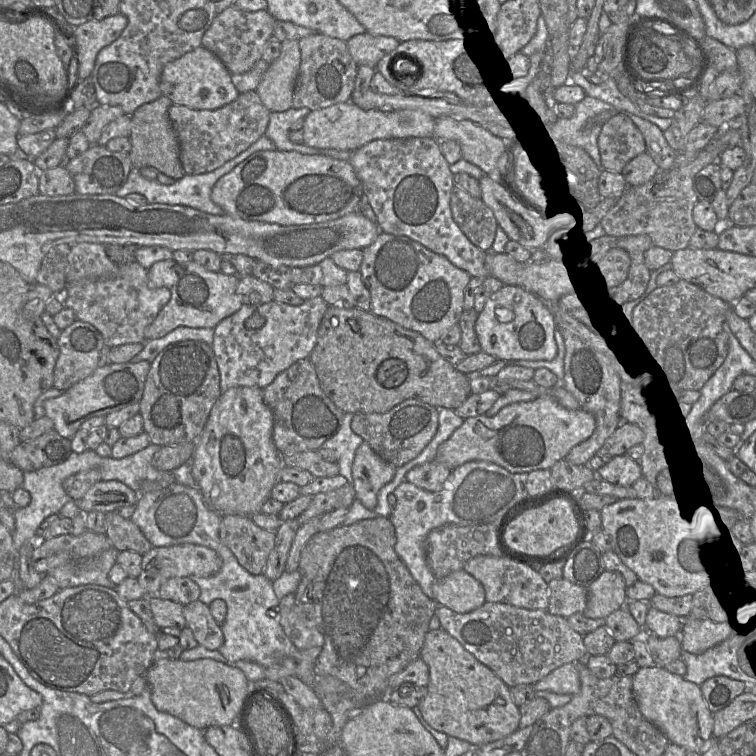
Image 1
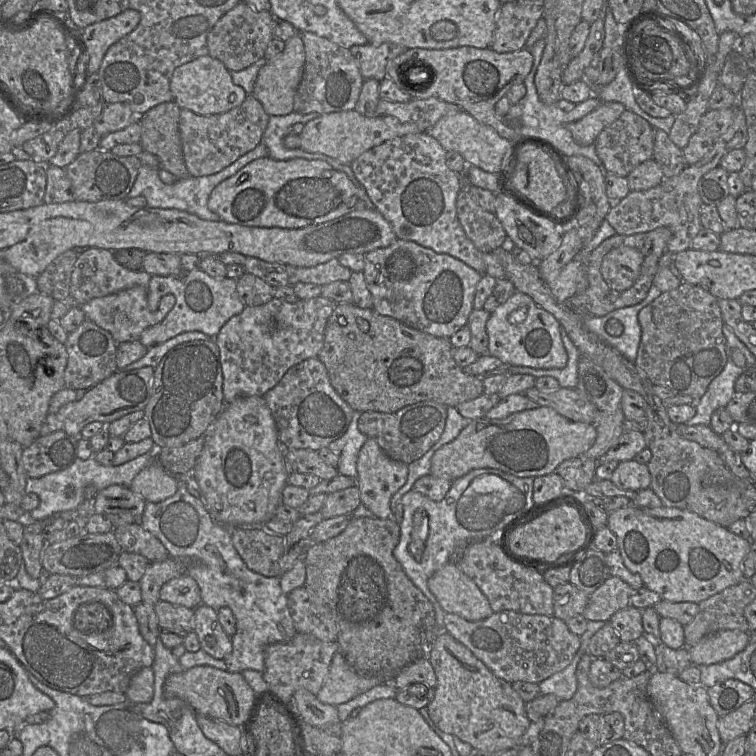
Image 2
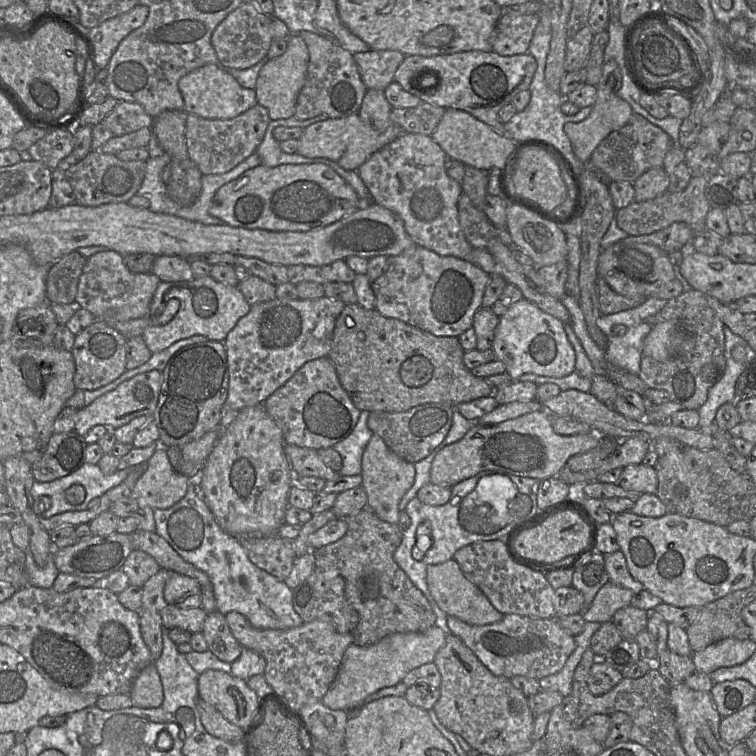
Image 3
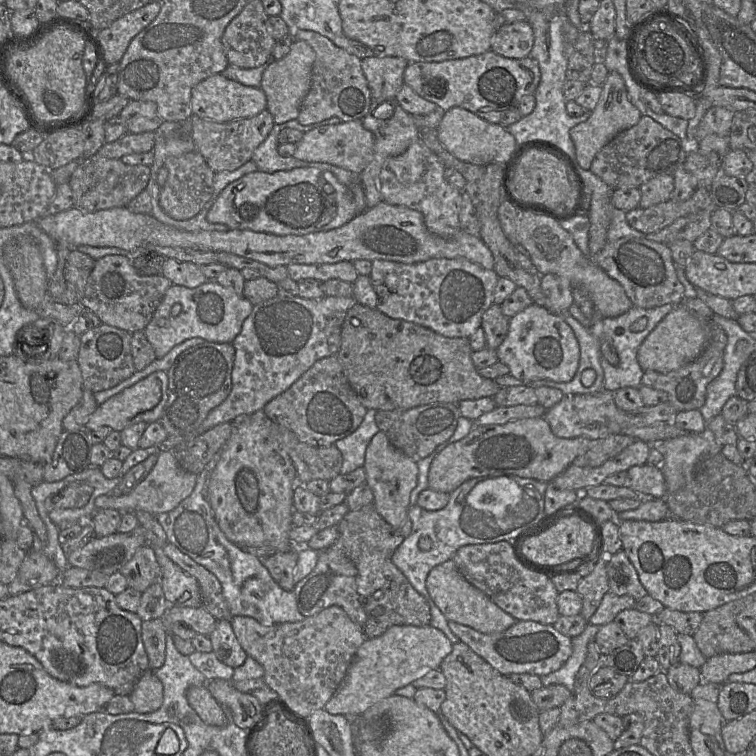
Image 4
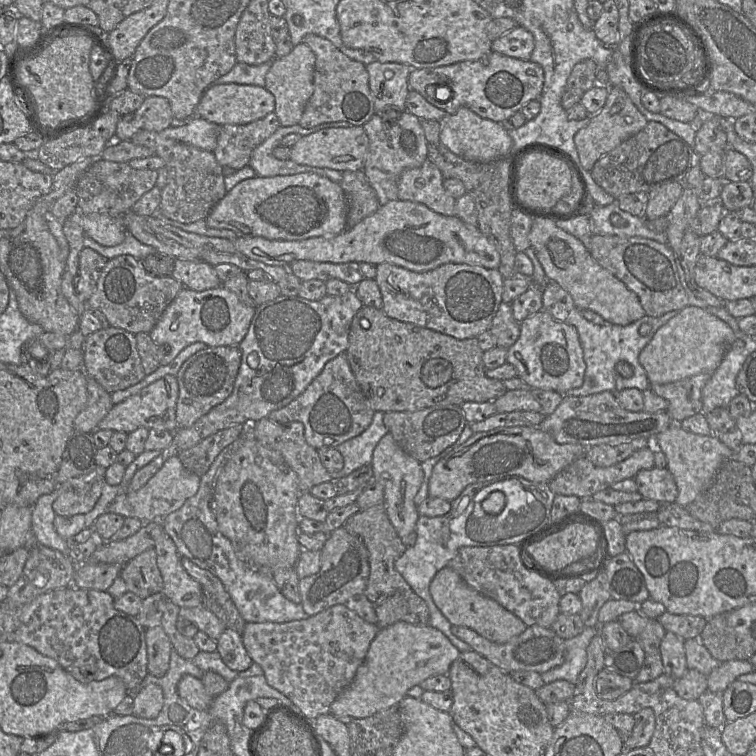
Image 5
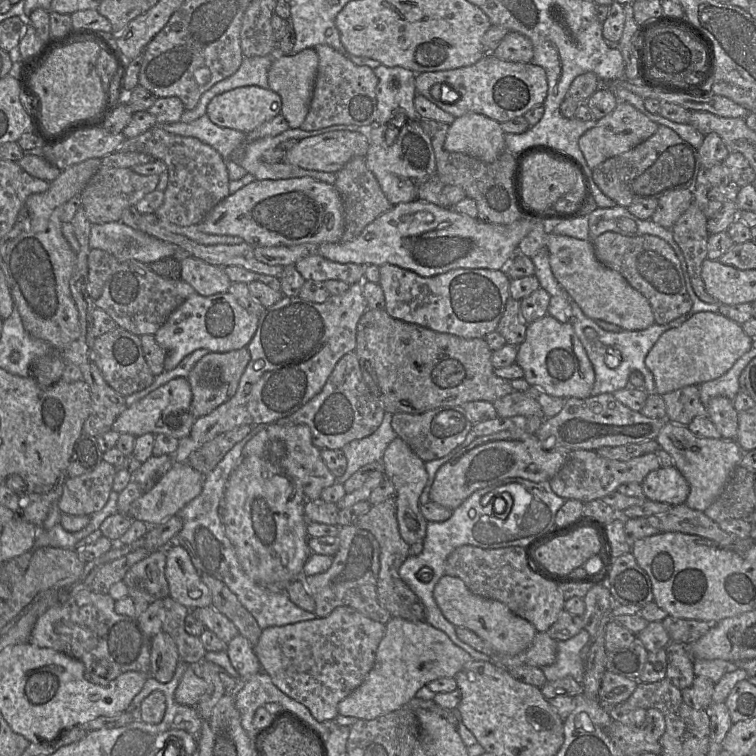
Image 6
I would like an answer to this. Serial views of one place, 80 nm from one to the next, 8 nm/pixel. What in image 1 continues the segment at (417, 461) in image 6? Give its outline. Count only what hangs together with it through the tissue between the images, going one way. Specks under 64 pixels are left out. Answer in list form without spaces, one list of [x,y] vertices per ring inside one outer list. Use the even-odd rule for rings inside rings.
[[[363,442],[355,452],[352,465],[356,499],[367,509],[374,510],[378,492],[394,478],[395,472],[395,466],[383,460]]]

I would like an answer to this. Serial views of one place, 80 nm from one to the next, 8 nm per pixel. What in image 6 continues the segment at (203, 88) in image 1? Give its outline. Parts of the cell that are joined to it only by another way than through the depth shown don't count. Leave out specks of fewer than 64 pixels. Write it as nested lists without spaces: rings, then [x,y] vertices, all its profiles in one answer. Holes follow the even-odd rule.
[[[259,86],[235,88],[215,96],[206,115],[223,128],[248,133],[281,114],[281,97]]]

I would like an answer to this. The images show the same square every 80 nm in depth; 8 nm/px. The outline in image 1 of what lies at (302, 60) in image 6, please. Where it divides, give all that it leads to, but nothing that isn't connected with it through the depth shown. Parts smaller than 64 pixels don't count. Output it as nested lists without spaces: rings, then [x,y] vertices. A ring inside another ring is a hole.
[[[298,40],[283,41],[280,54],[268,64],[256,89],[261,102],[270,112],[283,112],[292,107],[300,62]]]

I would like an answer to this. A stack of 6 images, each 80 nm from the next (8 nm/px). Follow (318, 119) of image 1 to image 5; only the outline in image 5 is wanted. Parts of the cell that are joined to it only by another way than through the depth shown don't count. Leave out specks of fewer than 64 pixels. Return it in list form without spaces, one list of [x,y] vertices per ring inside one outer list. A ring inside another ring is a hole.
[[[362,126],[324,128],[301,137],[291,148],[290,159],[298,164],[344,171],[363,170],[369,138]]]

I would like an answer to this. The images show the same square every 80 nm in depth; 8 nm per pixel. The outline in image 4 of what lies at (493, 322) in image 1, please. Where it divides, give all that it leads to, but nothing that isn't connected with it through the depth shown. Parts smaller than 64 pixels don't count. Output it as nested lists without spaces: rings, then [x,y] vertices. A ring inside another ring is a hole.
[[[537,304],[529,305],[509,319],[508,333],[496,353],[498,361],[508,366],[509,374],[525,383],[538,379],[569,382],[580,361],[580,347],[572,328],[562,316]]]

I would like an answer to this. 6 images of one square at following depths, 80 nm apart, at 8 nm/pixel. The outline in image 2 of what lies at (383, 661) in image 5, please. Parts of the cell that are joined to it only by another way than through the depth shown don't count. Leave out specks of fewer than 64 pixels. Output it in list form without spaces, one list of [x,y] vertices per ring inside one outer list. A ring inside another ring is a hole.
[[[338,651],[332,659],[325,682],[316,696],[323,703],[337,706],[386,682],[388,681],[383,681],[382,678],[358,675]]]

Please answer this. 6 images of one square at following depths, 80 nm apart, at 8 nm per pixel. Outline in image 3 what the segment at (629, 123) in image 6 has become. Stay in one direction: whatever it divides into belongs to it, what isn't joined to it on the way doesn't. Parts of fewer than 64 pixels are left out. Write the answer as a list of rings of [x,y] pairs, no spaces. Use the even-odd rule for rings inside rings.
[[[615,60],[605,61],[602,65],[601,79],[596,85],[596,102],[590,115],[581,122],[569,122],[564,125],[564,131],[572,143],[574,153],[583,163],[590,160],[594,150],[611,132],[626,125],[634,113],[630,104],[618,95],[621,84],[622,74],[618,63]]]

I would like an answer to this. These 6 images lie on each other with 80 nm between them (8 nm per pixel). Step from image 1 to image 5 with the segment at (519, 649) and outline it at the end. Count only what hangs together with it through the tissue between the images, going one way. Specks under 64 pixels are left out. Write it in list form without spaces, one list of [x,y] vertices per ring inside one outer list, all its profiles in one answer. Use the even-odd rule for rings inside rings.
[[[451,625],[451,631],[456,637],[469,644],[475,652],[484,656],[503,672],[535,671],[543,674],[561,665],[565,660],[565,640],[559,637],[551,628],[539,625],[527,626],[523,633],[504,644],[494,643],[474,630],[463,626]]]

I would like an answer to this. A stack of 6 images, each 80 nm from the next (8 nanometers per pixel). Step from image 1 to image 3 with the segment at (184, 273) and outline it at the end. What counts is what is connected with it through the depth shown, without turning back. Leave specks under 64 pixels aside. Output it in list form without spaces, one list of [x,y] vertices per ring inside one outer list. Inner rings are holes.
[[[210,275],[195,277],[192,281],[161,281],[151,301],[150,315],[159,316],[171,299],[177,299],[180,303],[176,315],[164,325],[148,326],[143,331],[143,340],[152,354],[193,335],[204,335],[208,340],[223,342],[238,320],[245,316],[251,307],[238,287],[218,282]]]

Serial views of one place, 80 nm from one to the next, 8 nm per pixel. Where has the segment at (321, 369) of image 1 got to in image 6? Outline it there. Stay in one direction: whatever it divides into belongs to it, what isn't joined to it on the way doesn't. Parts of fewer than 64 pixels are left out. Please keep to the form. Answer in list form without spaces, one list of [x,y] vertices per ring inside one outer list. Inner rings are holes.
[[[368,308],[356,332],[356,353],[363,379],[385,412],[420,414],[442,406],[463,406],[472,401],[494,402],[513,392],[510,381],[494,373],[492,350],[483,338],[441,333],[390,316],[385,309]]]

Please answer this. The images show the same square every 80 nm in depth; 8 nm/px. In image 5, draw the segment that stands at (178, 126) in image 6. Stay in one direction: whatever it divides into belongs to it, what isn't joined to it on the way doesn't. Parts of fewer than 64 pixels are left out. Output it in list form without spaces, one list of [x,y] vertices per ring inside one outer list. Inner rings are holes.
[[[201,117],[180,127],[168,127],[159,132],[164,139],[173,139],[202,150],[213,152],[217,146],[220,126]]]

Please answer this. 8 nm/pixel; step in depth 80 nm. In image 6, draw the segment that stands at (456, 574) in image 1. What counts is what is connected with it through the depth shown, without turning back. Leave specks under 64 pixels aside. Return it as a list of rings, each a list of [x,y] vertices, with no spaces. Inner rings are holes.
[[[445,574],[435,585],[433,596],[449,622],[455,627],[471,630],[500,653],[514,655],[524,651],[537,634],[535,626],[529,621],[514,614],[500,601],[474,594],[460,578]]]

